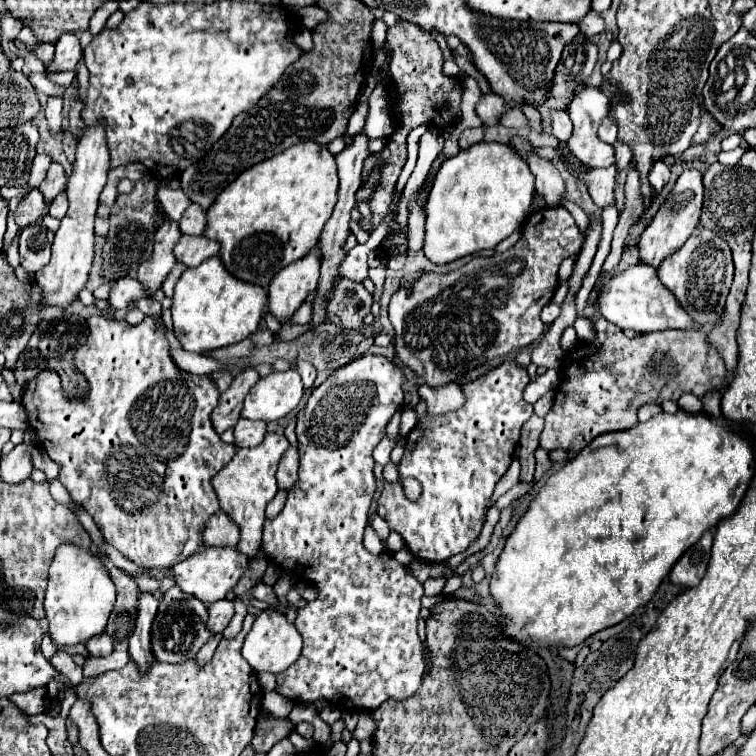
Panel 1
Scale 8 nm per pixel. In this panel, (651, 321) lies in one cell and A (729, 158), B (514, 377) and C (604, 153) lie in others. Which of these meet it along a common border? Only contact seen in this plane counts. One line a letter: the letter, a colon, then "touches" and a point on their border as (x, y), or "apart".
A: apart
B: apart
C: apart

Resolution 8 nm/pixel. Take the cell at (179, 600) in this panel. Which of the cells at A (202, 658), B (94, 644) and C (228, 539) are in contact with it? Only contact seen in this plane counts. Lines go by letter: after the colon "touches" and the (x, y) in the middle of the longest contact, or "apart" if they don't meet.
A: touches (202, 646)
B: apart
C: apart

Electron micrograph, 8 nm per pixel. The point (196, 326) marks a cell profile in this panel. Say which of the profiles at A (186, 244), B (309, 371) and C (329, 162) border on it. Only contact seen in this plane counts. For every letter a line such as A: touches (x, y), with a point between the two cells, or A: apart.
A: touches (202, 261)
B: apart
C: touches (238, 277)

